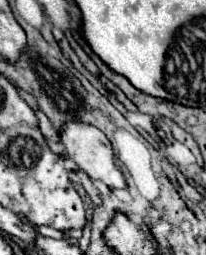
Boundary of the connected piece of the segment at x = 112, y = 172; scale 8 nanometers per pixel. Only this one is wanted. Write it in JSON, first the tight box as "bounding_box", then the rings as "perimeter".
{"bounding_box":[60,122,126,190],"perimeter":[[[68,122],[66,126],[62,126],[60,130],[60,138],[62,144],[66,146],[64,156],[74,156],[76,164],[94,180],[100,180],[102,184],[106,184],[110,190],[116,188],[126,188],[126,178],[120,172],[120,166],[116,166],[116,156],[114,156],[114,148],[112,142],[106,138],[106,134],[94,126],[82,124],[82,122]]]}

